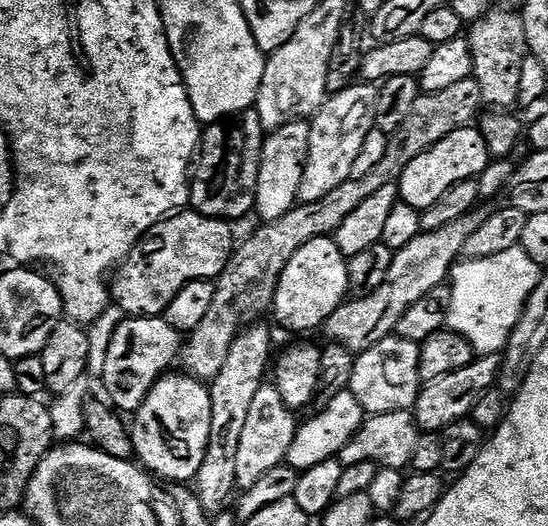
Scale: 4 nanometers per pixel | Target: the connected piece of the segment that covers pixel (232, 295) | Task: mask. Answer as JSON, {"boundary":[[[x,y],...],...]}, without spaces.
{"boundary":[[[474,78],[459,81],[451,85],[451,89],[443,89],[443,93],[434,95],[421,94],[415,101],[415,109],[407,117],[405,126],[399,132],[401,143],[397,137],[390,138],[387,153],[371,173],[362,179],[349,179],[335,193],[327,193],[323,201],[301,203],[279,217],[275,222],[261,225],[261,228],[246,241],[238,246],[227,265],[227,269],[216,279],[215,301],[211,310],[203,319],[199,329],[188,332],[187,342],[183,347],[184,370],[195,379],[212,381],[227,362],[231,345],[241,334],[247,321],[253,321],[256,315],[261,315],[273,306],[273,298],[279,285],[279,277],[283,269],[287,269],[287,261],[307,245],[312,239],[323,239],[332,236],[333,232],[343,225],[350,213],[358,208],[367,197],[371,197],[383,185],[391,185],[400,180],[403,169],[419,157],[427,149],[431,149],[443,137],[447,137],[455,129],[470,126],[482,114],[481,90]]]}

